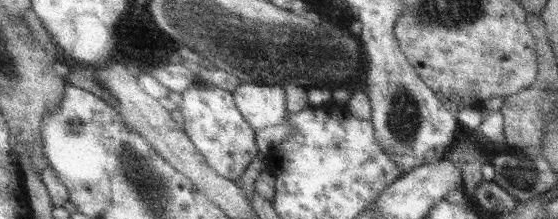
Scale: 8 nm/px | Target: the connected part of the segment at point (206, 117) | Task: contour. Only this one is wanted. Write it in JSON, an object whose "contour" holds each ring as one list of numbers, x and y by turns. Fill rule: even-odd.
{"contour":[[196,83,182,96,184,105,178,105,178,109,186,119,185,130,220,175,240,181,246,175,250,163,258,157,260,147,256,139,257,130,240,111,235,92,220,86,204,87]]}

